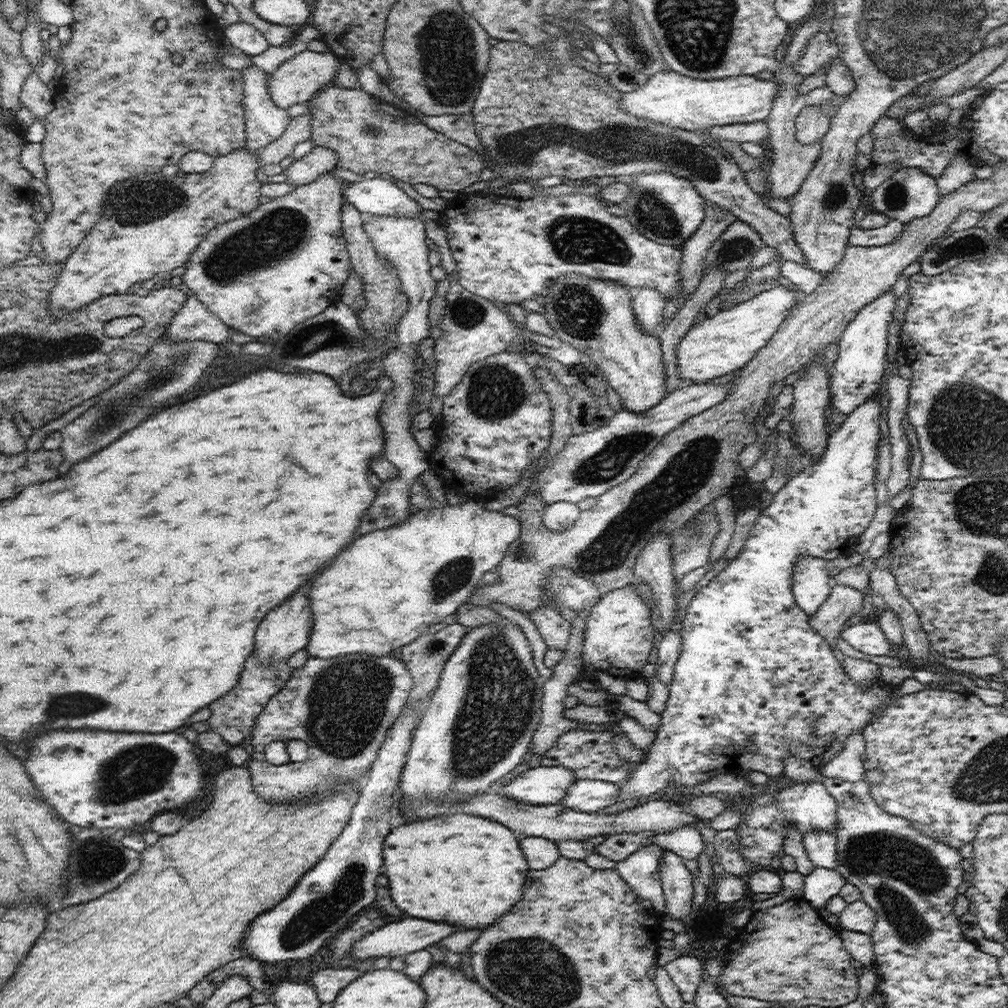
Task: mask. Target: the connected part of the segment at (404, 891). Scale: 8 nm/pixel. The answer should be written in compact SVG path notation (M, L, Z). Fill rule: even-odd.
M440 814L440 816L434 816L430 820L420 820L420 822L410 822L410 824L400 825L397 828L392 829L385 838L384 843L384 866L386 866L386 874L388 874L388 880L392 882L390 884L390 890L392 890L392 898L394 902L404 910L408 912L410 916L414 918L426 918L426 920L436 920L436 922L450 922L454 926L464 926L464 928L482 928L482 926L488 926L488 924L494 924L498 922L496 918L500 918L504 912L508 912L518 900L522 900L522 886L524 886L524 880L527 872L530 870L527 865L523 850L520 843L514 836L514 831L508 827L490 819L478 818L478 816L470 816L470 814L454 814L454 816L448 816L448 814Z

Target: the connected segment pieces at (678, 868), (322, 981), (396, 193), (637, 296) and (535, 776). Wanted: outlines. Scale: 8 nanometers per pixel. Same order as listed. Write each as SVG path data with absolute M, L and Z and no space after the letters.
M664 849L659 870L665 896L662 916L677 920L688 916L693 912L694 876L684 865L683 858L676 851Z
M328 966L325 970L320 970L314 974L312 978L312 986L315 988L316 994L321 1004L334 1002L338 992L352 982L356 976L364 974L366 970L354 970L354 968L342 967L340 970L336 966Z
M374 177L346 183L344 201L375 216L421 216L422 208L392 181Z
M652 287L634 291L632 308L638 324L650 334L660 330L664 320L664 309L667 303L665 296Z
M540 765L536 768L525 767L525 772L521 775L512 779L508 784L496 784L494 790L519 803L549 805L562 802L565 794L576 781L574 772L565 766Z

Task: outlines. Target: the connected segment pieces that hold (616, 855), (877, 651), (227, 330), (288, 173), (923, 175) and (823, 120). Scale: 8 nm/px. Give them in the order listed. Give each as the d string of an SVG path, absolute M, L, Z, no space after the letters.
M646 830L646 832L639 833L616 832L607 835L604 841L592 853L598 853L600 856L618 863L628 858L639 848L654 844L651 838L656 833L654 830Z
M855 620L843 629L841 636L856 650L872 656L884 656L890 652L891 642L877 622Z
M187 295L184 306L172 317L164 335L173 341L200 339L222 344L230 339L233 330L209 312L196 295Z
M316 145L311 152L294 160L281 176L286 176L287 182L296 186L310 184L321 174L335 168L337 160L338 153L335 150Z
M901 168L891 174L882 184L873 190L871 199L873 208L885 214L889 219L898 219L904 223L928 216L940 200L937 180L919 168Z
M821 106L804 107L795 121L795 135L802 144L815 144L828 133L830 117L821 110Z

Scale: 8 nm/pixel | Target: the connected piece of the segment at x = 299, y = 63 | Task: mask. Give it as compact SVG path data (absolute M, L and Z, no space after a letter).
M310 50L300 52L291 60L285 61L271 74L271 79L268 81L273 103L286 110L293 104L306 104L318 91L333 82L332 78L337 73L338 62L339 59L331 51L328 54L320 54Z

